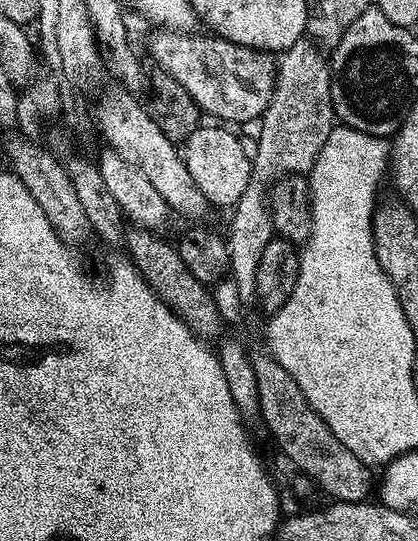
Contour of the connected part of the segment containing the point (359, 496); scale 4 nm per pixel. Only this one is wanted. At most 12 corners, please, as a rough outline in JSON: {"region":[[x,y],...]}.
{"region":[[270,353],[250,356],[262,426],[340,503],[371,471]]}

